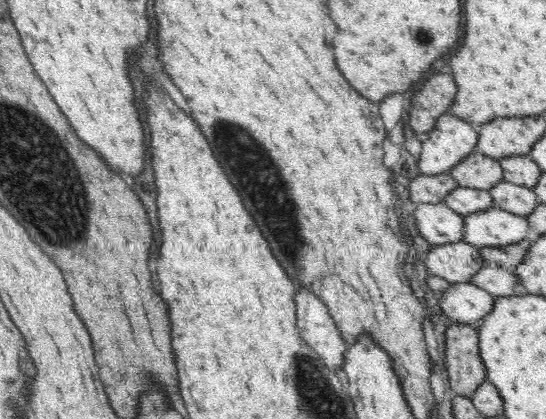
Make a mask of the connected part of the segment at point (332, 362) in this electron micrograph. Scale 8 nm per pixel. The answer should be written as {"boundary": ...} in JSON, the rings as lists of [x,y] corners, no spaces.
{"boundary":[[[297,282],[295,292],[297,327],[304,342],[318,355],[320,361],[334,373],[343,367],[347,342],[330,315],[326,304],[306,286]]]}

